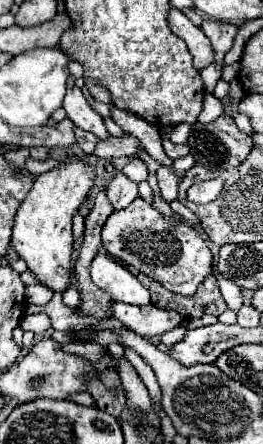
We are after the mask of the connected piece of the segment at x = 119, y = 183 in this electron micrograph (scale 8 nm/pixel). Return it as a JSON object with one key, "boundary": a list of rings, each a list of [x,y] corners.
{"boundary":[[[118,172],[114,180],[106,186],[106,196],[114,210],[122,210],[130,206],[134,198],[138,198],[138,186],[132,180],[128,180],[122,172]]]}

